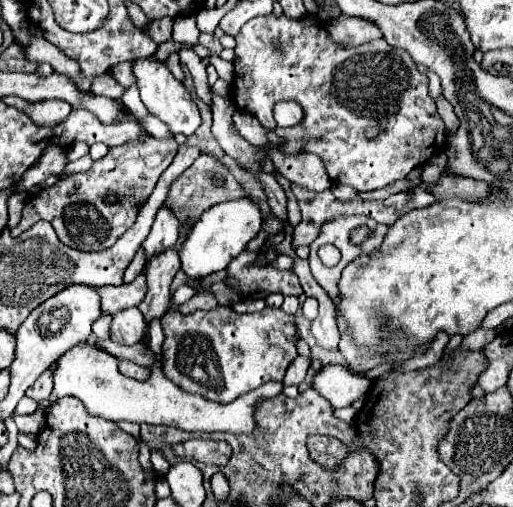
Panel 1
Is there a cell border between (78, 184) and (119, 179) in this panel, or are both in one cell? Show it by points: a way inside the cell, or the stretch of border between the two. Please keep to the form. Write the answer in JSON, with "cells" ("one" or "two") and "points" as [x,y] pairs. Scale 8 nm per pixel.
{"cells":"one","points":[[77,180],[84,182]]}

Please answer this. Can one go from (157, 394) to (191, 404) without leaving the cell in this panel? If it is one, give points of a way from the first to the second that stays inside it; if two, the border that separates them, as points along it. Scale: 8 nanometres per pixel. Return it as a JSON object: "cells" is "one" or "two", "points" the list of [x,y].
{"cells":"one","points":[[174,394]]}

